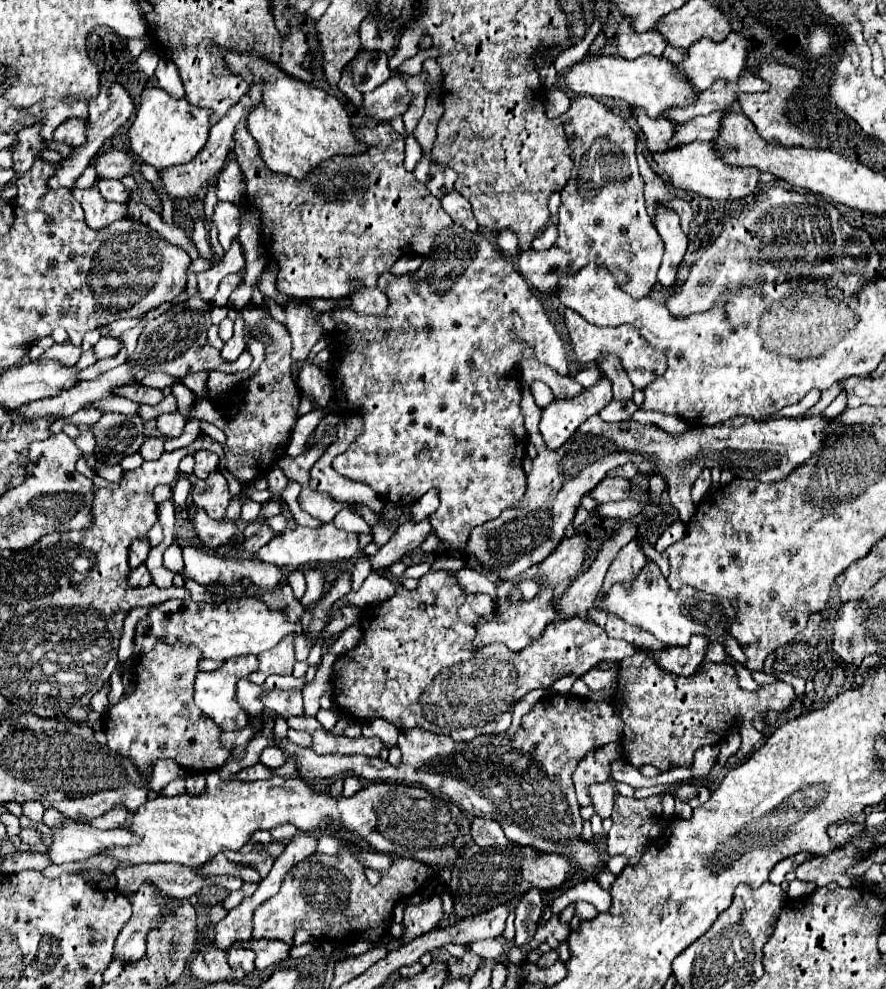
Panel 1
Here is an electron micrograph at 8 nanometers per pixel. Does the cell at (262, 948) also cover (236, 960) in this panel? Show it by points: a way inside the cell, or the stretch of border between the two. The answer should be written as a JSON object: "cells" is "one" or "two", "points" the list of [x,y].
{"cells":"two","points":[[232,946],[236,948],[253,950],[253,953],[255,953],[256,955],[254,960],[255,969]]}

